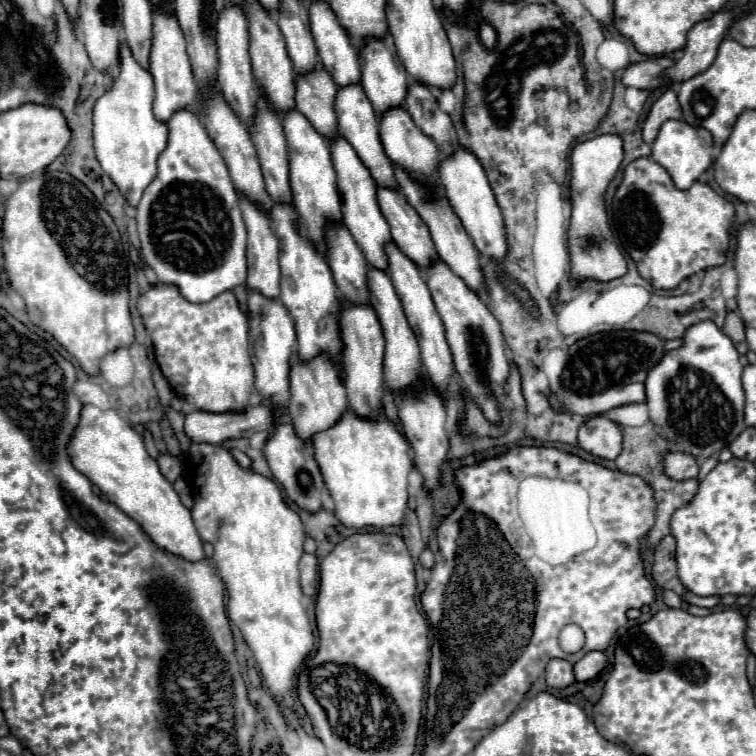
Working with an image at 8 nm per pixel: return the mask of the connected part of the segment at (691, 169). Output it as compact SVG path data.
M684 120L664 122L652 144L652 158L662 168L666 168L666 172L674 180L676 188L680 188L680 190L688 190L700 178L700 174L704 174L712 166L712 152L714 152L712 134L706 128L692 126Z

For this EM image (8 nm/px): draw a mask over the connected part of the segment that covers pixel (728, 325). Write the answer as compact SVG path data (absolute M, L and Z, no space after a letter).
M728 312L726 322L724 322L724 326L722 326L722 332L724 332L734 344L746 342L746 328L744 328L744 322L742 322L742 318L740 318L738 312Z

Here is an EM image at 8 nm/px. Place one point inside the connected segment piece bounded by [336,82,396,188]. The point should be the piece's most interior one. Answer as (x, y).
(356, 121)

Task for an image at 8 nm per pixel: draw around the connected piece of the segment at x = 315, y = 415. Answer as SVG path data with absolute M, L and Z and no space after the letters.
M320 352L308 362L296 360L290 368L290 402L288 402L288 414L292 420L292 426L296 434L302 440L308 440L312 434L322 432L336 424L336 420L348 410L348 398L346 388L342 384L340 372L334 364L334 360L328 356L328 352Z

